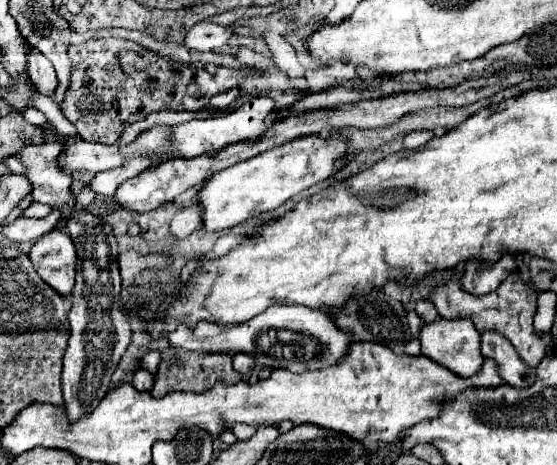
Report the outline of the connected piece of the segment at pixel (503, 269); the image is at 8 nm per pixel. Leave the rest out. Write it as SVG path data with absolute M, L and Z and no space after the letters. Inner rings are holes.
M505 253L501 259L497 259L493 265L483 265L477 259L465 261L465 273L461 279L461 285L465 291L473 295L485 295L491 293L501 281L509 277L509 273L515 271L515 255ZM473 263L477 267L473 267Z

